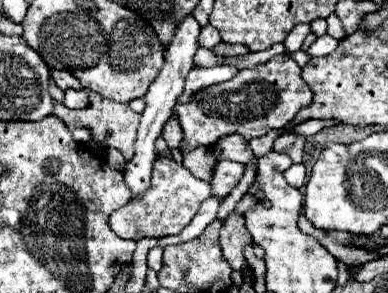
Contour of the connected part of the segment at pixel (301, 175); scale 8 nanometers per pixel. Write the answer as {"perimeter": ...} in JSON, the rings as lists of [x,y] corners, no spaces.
{"perimeter":[[[298,163],[298,165],[292,165],[286,173],[286,181],[292,185],[292,187],[296,187],[296,189],[300,189],[302,185],[304,185],[304,179],[306,179],[306,171],[304,171],[304,165],[302,163]]]}

